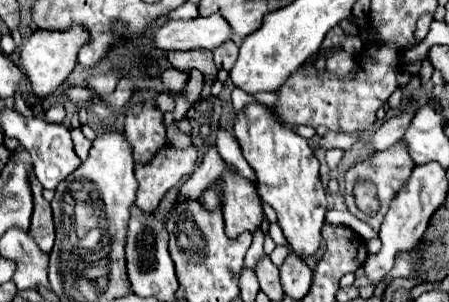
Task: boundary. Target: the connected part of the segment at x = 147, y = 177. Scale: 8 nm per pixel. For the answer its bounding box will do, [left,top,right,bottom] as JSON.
[135,143,197,213]

